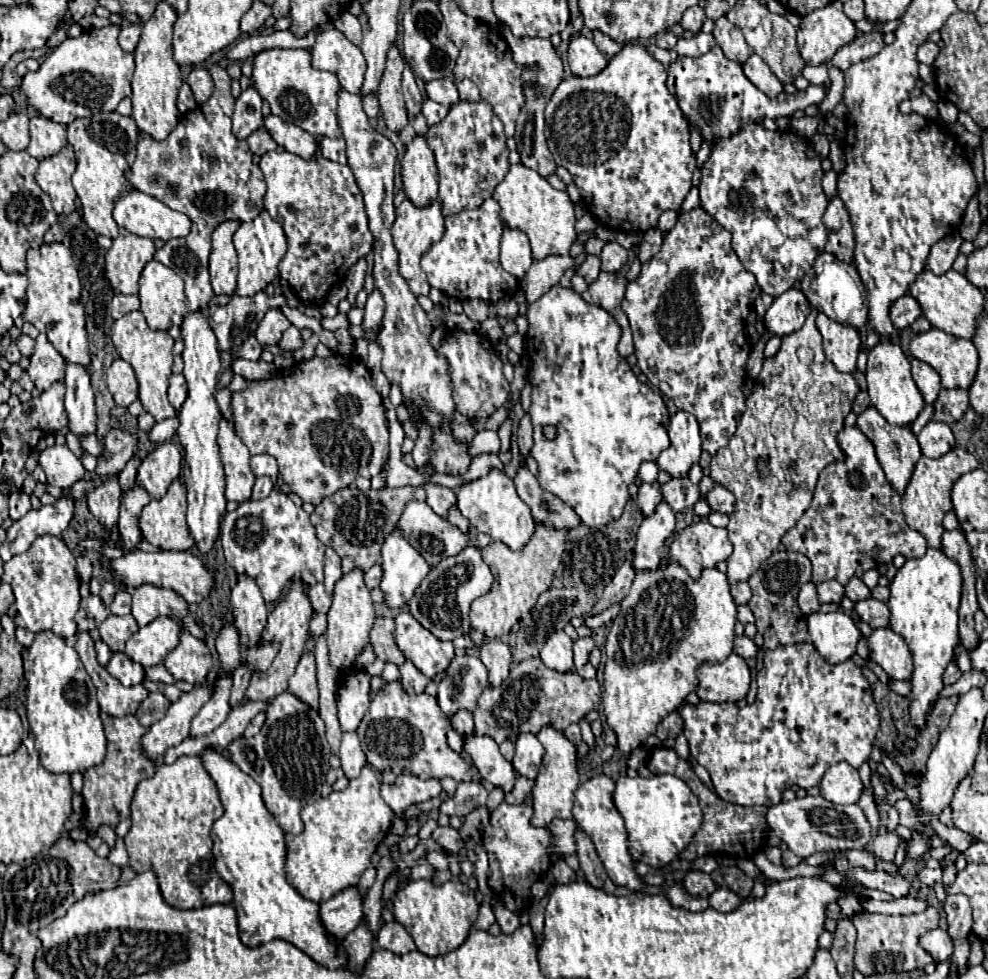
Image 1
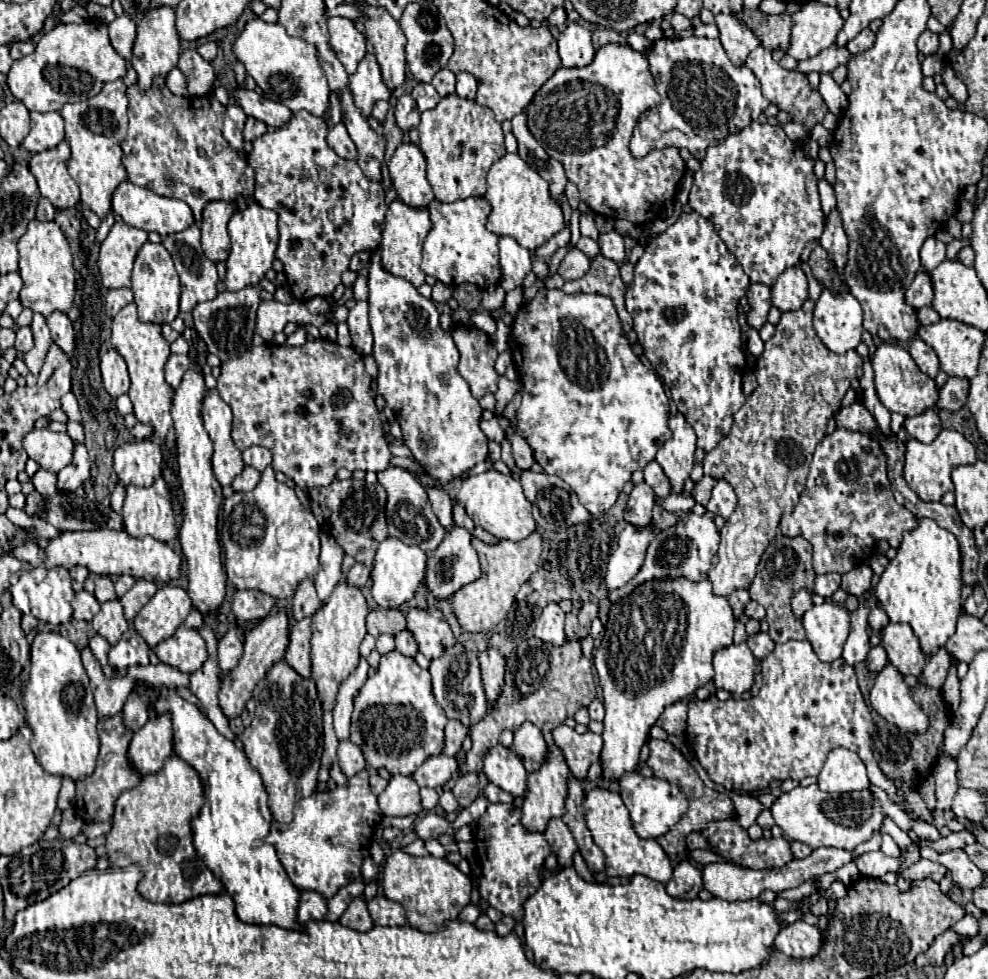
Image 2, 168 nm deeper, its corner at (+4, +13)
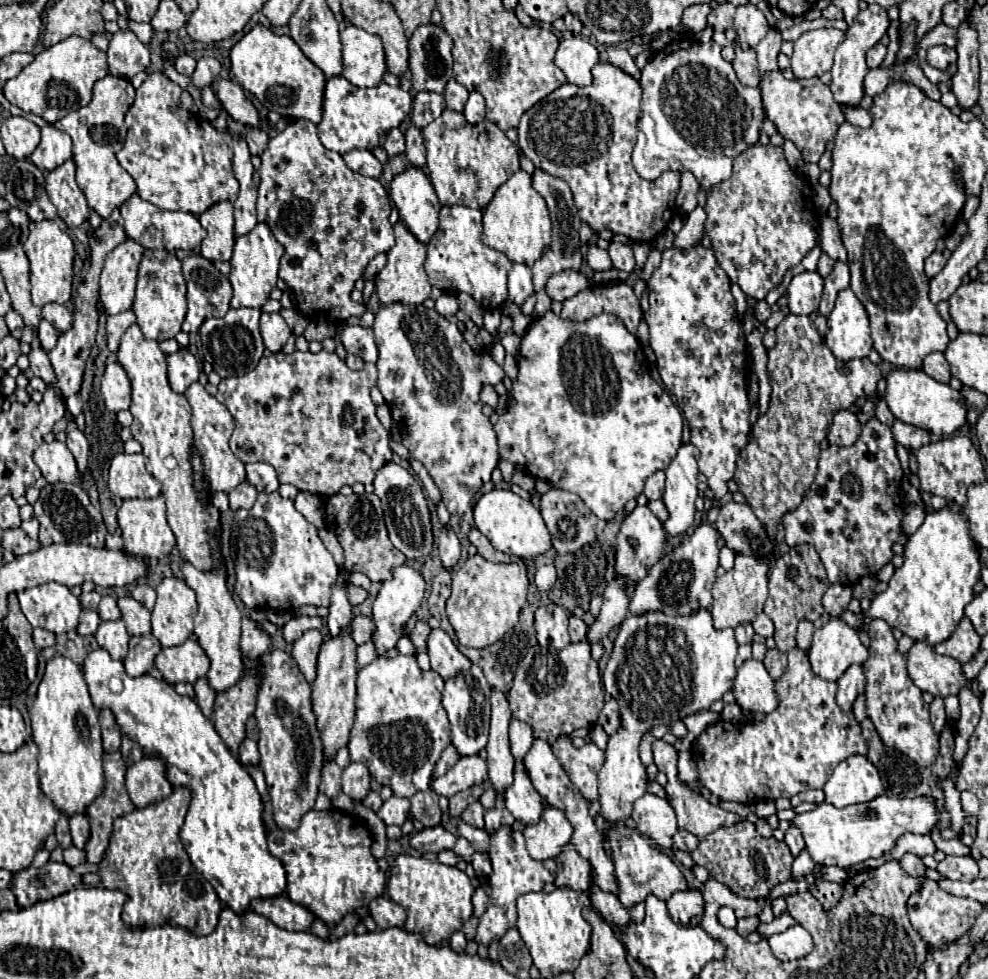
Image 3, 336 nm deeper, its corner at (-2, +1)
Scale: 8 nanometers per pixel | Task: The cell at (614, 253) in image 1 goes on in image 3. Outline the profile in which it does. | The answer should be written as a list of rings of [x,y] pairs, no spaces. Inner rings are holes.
[[[611,242],[611,246],[609,246],[609,256],[611,256],[611,260],[613,260],[613,268],[625,270],[625,272],[633,272],[633,268],[635,268],[635,258],[633,258],[633,250],[631,250],[629,244]]]

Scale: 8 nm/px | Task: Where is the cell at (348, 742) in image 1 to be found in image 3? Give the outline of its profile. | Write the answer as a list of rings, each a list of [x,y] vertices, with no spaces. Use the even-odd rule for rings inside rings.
[[[351,762],[345,770],[343,770],[343,792],[353,800],[353,802],[359,802],[367,796],[369,792],[369,782],[371,782],[371,776],[369,776],[369,770],[365,764],[359,764],[359,762]]]

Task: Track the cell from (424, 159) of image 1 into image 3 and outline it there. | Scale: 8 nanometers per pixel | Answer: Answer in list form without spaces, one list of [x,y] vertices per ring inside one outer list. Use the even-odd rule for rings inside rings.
[[[409,166],[405,172],[393,178],[389,194],[407,230],[419,242],[429,244],[431,236],[437,232],[437,214],[441,204],[423,170]]]

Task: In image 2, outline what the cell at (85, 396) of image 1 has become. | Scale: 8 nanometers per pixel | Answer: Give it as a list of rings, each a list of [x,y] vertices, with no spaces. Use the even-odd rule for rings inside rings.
[[[53,312],[47,320],[49,328],[51,328],[51,336],[55,340],[55,344],[61,348],[61,352],[65,352],[65,356],[73,358],[73,350],[75,350],[75,334],[73,334],[73,326],[69,322],[69,318],[61,312]]]

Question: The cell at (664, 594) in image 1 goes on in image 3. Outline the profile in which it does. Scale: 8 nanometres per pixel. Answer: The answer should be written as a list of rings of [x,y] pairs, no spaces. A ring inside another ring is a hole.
[[[709,610],[685,618],[647,612],[623,620],[603,674],[605,690],[621,708],[621,728],[609,738],[607,760],[599,772],[601,816],[609,824],[627,820],[633,802],[647,792],[647,774],[637,750],[639,740],[655,726],[671,726],[699,710],[709,710],[713,702],[721,700],[733,688],[735,656],[737,642],[733,630],[717,632]]]

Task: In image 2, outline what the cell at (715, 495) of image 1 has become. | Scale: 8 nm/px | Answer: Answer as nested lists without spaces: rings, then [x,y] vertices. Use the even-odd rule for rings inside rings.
[[[717,480],[715,488],[711,492],[711,500],[707,504],[707,510],[723,516],[727,520],[733,514],[735,506],[737,506],[737,496],[733,492],[733,486],[725,480]]]

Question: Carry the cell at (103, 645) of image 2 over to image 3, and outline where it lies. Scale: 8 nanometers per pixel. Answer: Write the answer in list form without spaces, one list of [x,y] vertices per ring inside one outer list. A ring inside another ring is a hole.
[[[103,648],[91,652],[83,662],[83,676],[89,686],[91,700],[97,710],[111,710],[115,716],[115,722],[119,724],[121,732],[135,740],[145,756],[161,758],[167,768],[167,780],[179,788],[185,786],[191,792],[189,810],[185,816],[185,824],[181,826],[179,838],[185,848],[185,852],[191,858],[193,868],[203,874],[211,886],[215,888],[217,896],[225,900],[229,908],[233,908],[237,914],[245,912],[253,898],[273,898],[283,894],[287,882],[285,882],[285,870],[283,864],[273,858],[267,850],[267,834],[265,834],[265,822],[263,822],[263,802],[255,788],[255,782],[251,780],[249,772],[231,756],[227,746],[223,744],[221,736],[215,732],[209,718],[203,716],[199,706],[193,698],[181,696],[173,690],[171,684],[165,680],[153,678],[151,674],[143,674],[139,678],[127,676],[123,662],[113,660]]]

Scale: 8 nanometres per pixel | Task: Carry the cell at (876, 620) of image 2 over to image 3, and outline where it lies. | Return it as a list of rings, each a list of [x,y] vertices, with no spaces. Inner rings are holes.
[[[871,620],[867,624],[867,632],[871,638],[869,658],[863,662],[867,716],[871,718],[885,746],[905,754],[919,766],[931,766],[939,752],[939,738],[929,720],[929,704],[907,676],[907,656],[897,650],[897,640],[893,638],[893,630],[885,620]]]

